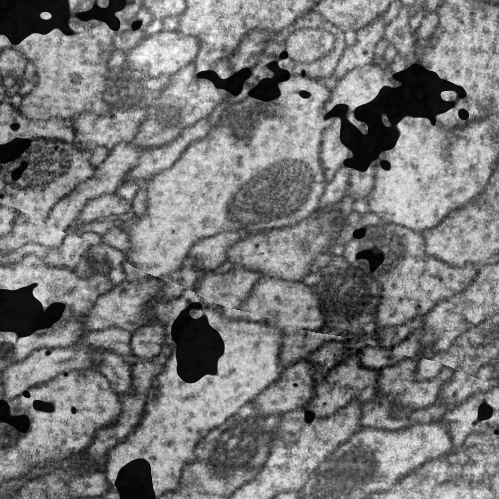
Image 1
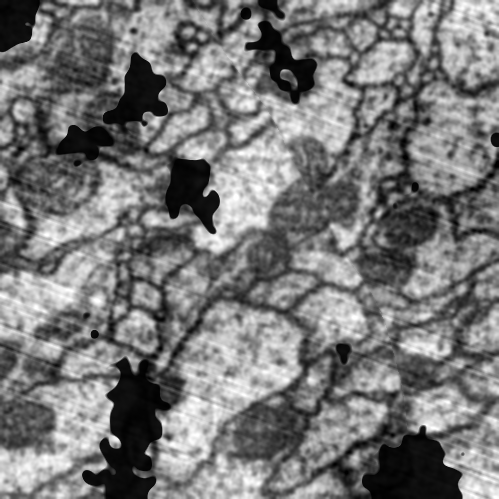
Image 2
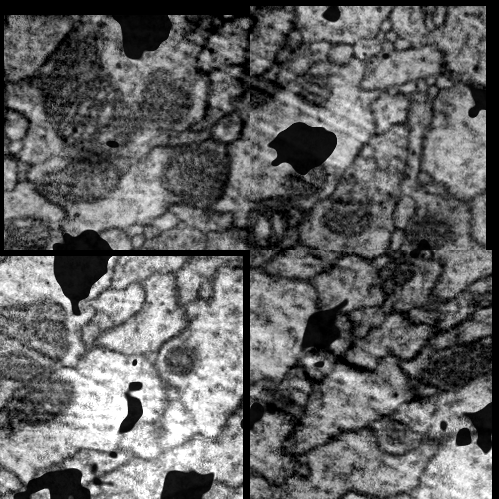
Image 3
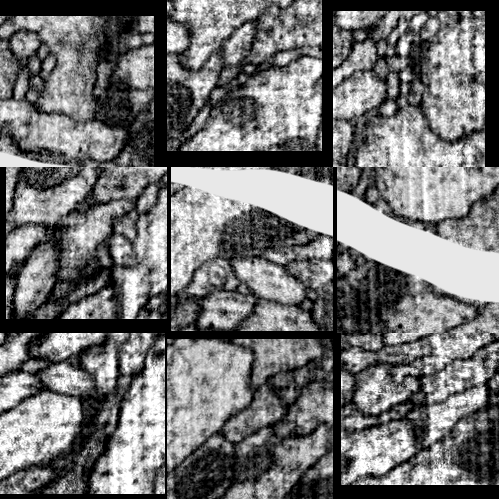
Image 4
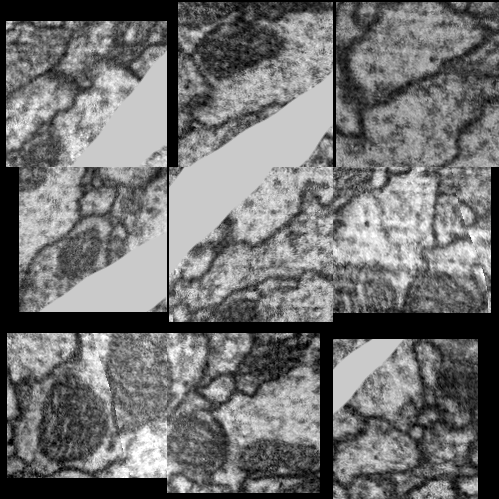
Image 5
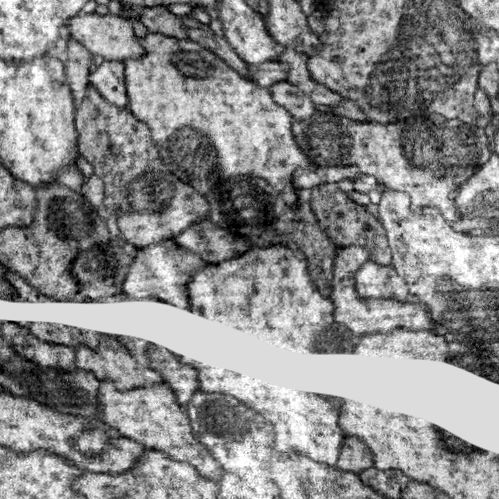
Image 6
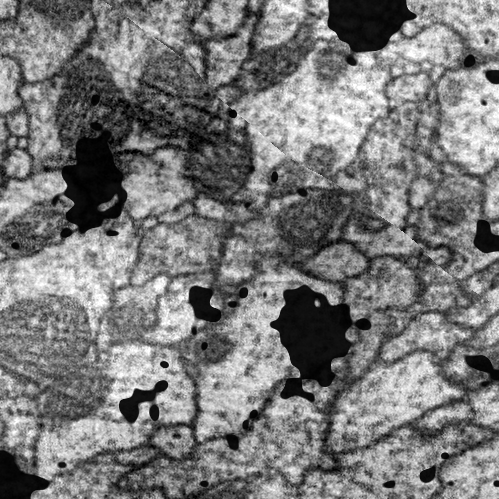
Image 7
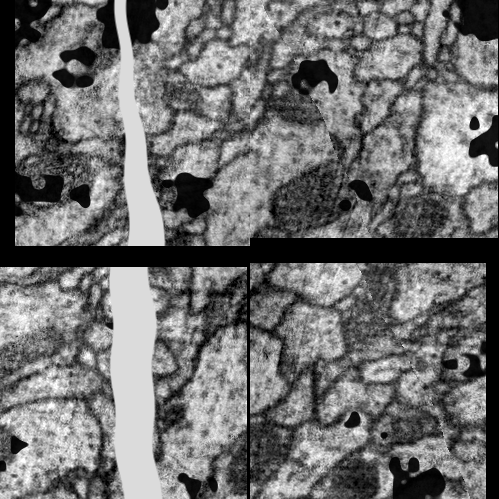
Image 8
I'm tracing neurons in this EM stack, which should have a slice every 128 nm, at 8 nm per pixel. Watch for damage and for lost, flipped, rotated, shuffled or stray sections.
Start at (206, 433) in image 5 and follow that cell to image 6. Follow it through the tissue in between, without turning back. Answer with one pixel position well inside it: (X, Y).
(428, 162)

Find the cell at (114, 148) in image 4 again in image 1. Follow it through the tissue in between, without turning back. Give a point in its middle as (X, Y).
(119, 127)

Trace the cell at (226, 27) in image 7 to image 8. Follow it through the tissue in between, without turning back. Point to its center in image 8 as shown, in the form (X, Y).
(219, 64)

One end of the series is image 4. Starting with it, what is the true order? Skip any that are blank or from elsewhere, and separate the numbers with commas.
4, 1, 8, 2, 6, 3, 7, 5

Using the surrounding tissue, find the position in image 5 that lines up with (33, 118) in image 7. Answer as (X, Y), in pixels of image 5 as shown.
(18, 421)

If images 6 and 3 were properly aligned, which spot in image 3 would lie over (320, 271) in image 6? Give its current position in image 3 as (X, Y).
(176, 301)

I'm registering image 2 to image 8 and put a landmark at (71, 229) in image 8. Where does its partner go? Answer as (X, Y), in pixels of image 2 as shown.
(71, 233)

